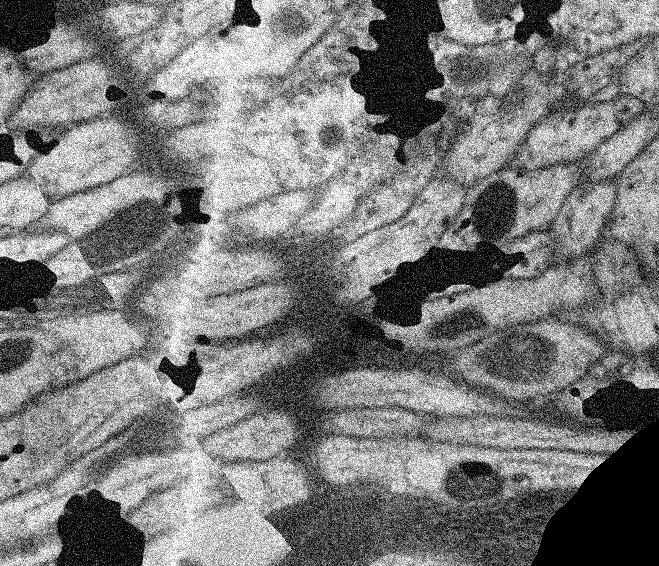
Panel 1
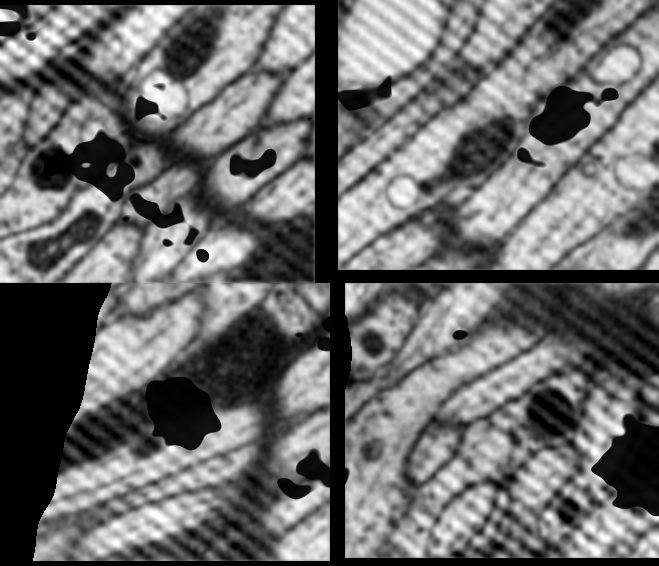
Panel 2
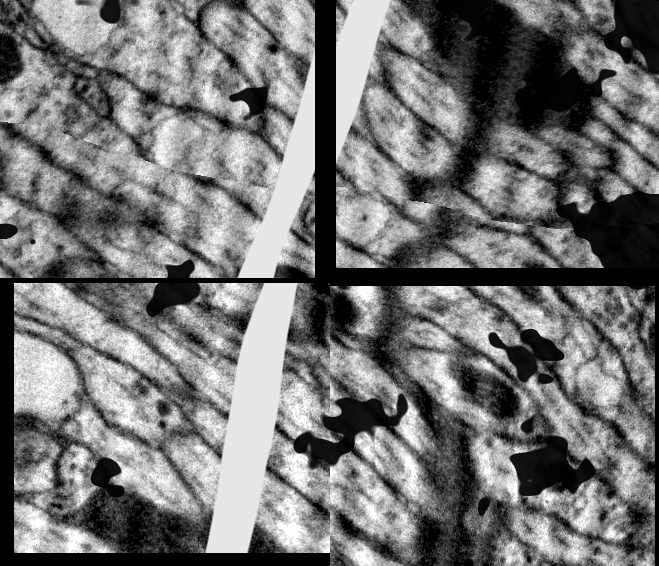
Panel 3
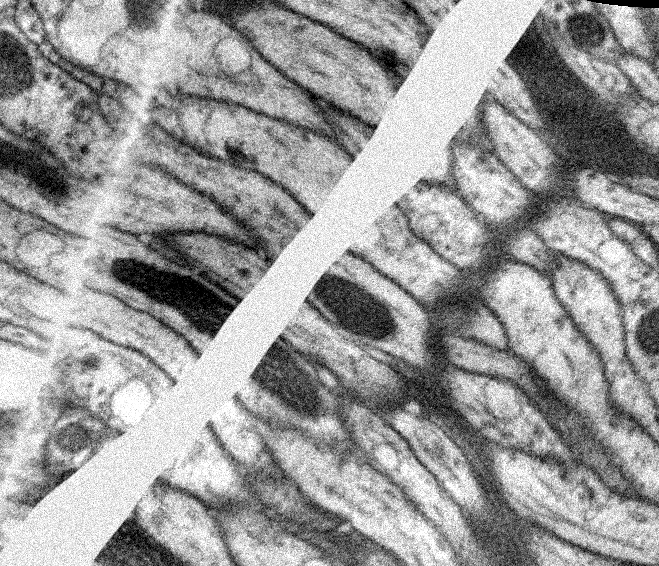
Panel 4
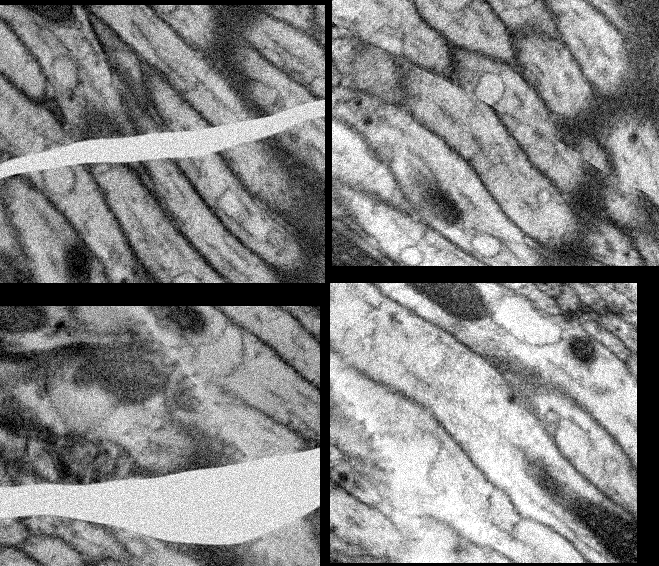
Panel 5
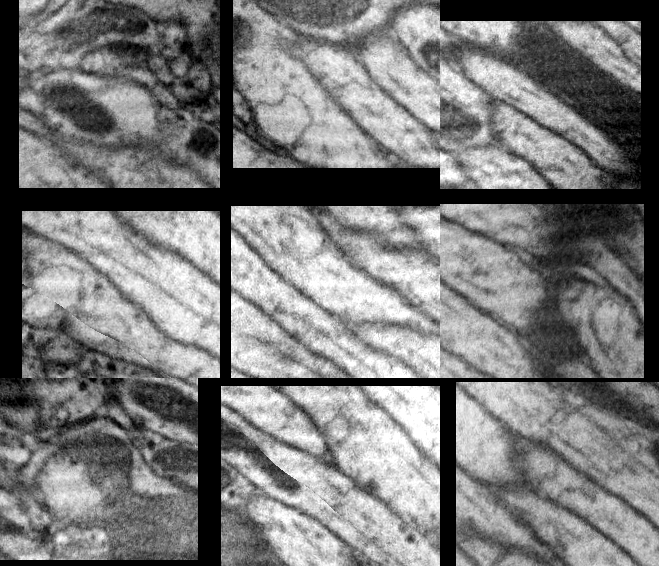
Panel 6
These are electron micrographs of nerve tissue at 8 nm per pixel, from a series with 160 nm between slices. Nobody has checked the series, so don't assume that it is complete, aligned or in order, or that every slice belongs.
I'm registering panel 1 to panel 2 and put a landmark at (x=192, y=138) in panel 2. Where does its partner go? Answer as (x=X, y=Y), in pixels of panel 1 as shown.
(x=175, y=133)

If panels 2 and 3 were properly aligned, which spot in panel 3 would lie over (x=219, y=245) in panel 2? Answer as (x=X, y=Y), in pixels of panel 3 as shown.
(x=460, y=122)

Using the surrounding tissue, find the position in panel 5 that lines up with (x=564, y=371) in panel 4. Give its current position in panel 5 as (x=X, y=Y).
(x=298, y=28)

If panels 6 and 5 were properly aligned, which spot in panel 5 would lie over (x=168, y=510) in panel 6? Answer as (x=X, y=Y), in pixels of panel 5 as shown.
(x=187, y=447)

